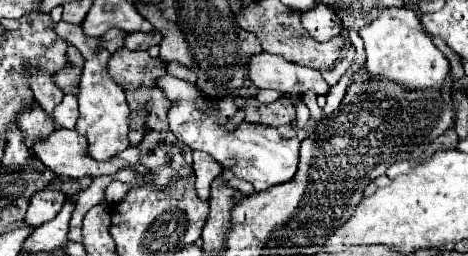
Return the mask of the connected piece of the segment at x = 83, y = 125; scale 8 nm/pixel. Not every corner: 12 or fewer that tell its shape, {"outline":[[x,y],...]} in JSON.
{"outline":[[81,25],[55,31],[85,57],[75,131],[97,161],[129,147],[125,91]]}

